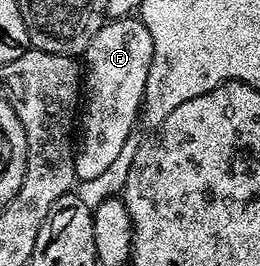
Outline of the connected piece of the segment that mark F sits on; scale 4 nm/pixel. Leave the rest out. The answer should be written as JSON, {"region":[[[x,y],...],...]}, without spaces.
{"region":[[[112,18],[107,21],[105,27],[98,30],[98,34],[94,34],[94,38],[90,42],[90,46],[82,57],[82,120],[84,116],[84,133],[78,136],[78,147],[75,149],[76,153],[76,179],[83,182],[83,180],[96,180],[99,176],[104,176],[116,164],[116,159],[124,152],[124,147],[128,144],[128,135],[132,132],[132,127],[135,126],[136,120],[138,124],[138,117],[142,112],[142,105],[144,102],[144,91],[146,90],[146,78],[150,74],[150,62],[154,54],[154,42],[150,42],[150,30],[146,30],[146,26],[138,18]]]}

